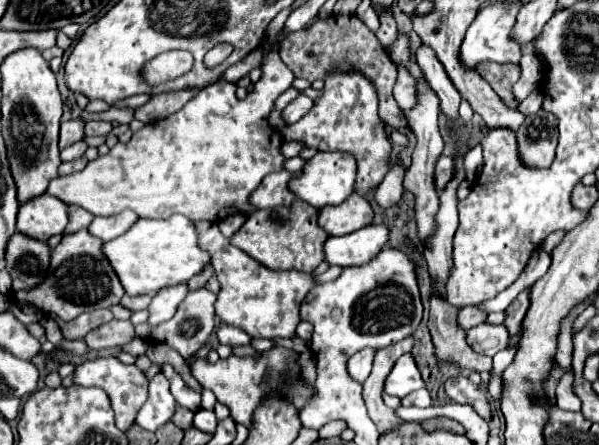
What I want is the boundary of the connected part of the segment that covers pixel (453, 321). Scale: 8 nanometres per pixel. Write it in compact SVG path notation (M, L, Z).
M431 293L431 311L429 311L429 331L433 337L435 353L443 361L457 363L461 367L469 367L473 371L493 373L491 357L479 355L471 351L465 343L465 331L459 325L459 307L447 303L445 295Z

